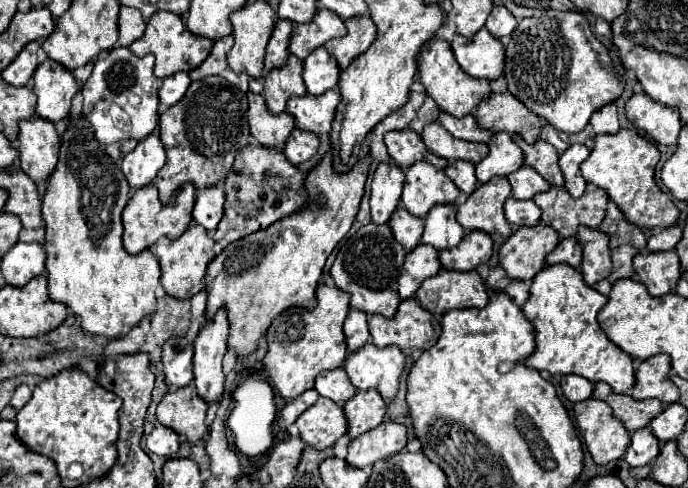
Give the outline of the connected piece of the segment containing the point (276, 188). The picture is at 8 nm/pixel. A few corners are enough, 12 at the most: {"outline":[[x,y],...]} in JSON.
{"outline":[[248,145],[224,179],[214,241],[234,243],[304,207],[282,149]]}

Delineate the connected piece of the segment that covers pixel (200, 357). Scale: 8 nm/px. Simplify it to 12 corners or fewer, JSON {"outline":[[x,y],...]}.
{"outline":[[226,309],[204,319],[194,347],[194,383],[206,403],[224,391]]}

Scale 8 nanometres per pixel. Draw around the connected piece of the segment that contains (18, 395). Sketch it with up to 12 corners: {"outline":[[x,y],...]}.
{"outline":[[26,385],[14,391],[10,405],[22,409],[28,403],[32,391]]}

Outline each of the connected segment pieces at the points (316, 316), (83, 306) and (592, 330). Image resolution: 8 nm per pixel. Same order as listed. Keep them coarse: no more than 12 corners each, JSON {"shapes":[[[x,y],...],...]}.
{"shapes":[[[320,283],[314,309],[268,327],[264,369],[282,397],[346,357],[348,293]],[[84,115],[20,121],[48,291],[124,337],[160,263],[122,247],[128,181]],[[564,263],[532,279],[526,365],[614,393],[632,357],[596,321],[608,297]]]}

